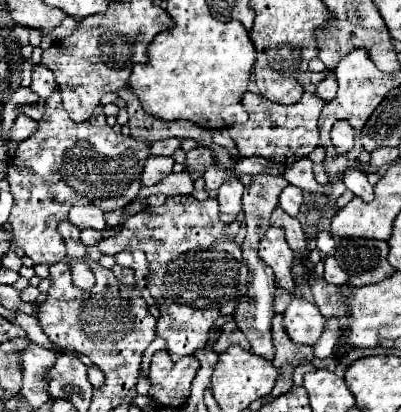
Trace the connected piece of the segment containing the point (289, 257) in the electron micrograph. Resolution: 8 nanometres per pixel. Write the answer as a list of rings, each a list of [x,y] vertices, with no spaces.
[[[269,228],[265,238],[259,244],[259,258],[273,270],[277,288],[283,288],[287,292],[295,292],[295,280],[293,280],[293,252],[287,246],[283,228]]]

